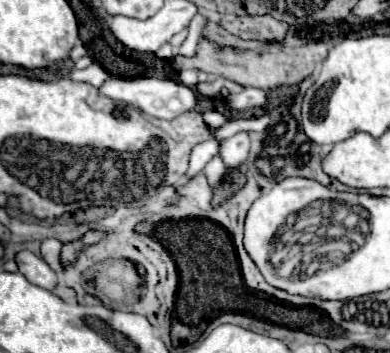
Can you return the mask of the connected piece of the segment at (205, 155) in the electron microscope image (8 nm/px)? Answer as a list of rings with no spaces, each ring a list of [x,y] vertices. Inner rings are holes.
[[[211,137],[199,145],[193,147],[191,151],[191,159],[189,159],[189,169],[187,169],[187,179],[197,177],[199,173],[203,173],[205,165],[219,153],[219,139]]]

